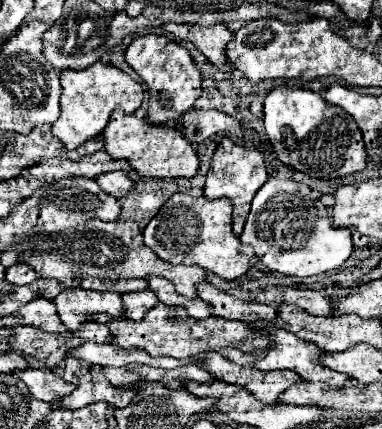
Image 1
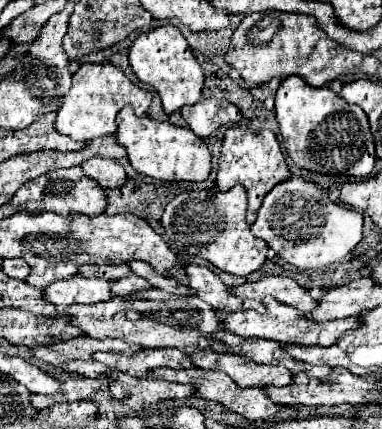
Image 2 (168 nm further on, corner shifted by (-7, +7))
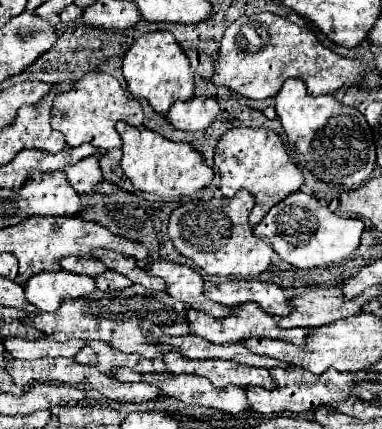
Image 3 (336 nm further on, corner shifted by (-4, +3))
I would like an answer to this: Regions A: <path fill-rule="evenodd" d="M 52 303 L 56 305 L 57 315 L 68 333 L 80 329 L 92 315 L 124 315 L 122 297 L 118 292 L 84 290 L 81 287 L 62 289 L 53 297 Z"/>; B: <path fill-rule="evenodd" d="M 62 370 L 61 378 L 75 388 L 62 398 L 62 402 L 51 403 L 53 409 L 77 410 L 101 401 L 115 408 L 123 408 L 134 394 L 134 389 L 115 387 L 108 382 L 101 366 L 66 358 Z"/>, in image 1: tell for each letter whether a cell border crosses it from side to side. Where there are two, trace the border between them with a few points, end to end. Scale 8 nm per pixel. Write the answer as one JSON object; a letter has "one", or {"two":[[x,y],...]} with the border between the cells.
{"A":"one","B":"one"}

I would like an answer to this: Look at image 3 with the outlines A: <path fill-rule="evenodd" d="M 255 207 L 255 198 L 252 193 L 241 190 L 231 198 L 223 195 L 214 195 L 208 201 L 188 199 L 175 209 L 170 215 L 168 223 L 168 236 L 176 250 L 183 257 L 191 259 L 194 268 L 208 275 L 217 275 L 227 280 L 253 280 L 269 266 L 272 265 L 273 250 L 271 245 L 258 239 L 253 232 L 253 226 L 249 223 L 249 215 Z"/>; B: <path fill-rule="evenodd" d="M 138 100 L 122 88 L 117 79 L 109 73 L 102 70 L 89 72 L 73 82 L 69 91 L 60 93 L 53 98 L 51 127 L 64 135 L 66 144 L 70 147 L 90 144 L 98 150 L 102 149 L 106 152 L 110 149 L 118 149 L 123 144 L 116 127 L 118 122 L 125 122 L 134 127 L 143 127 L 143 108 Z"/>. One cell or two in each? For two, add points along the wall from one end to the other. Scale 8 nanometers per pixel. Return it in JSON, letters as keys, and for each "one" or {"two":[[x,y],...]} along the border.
{"A":"one","B":"one"}

